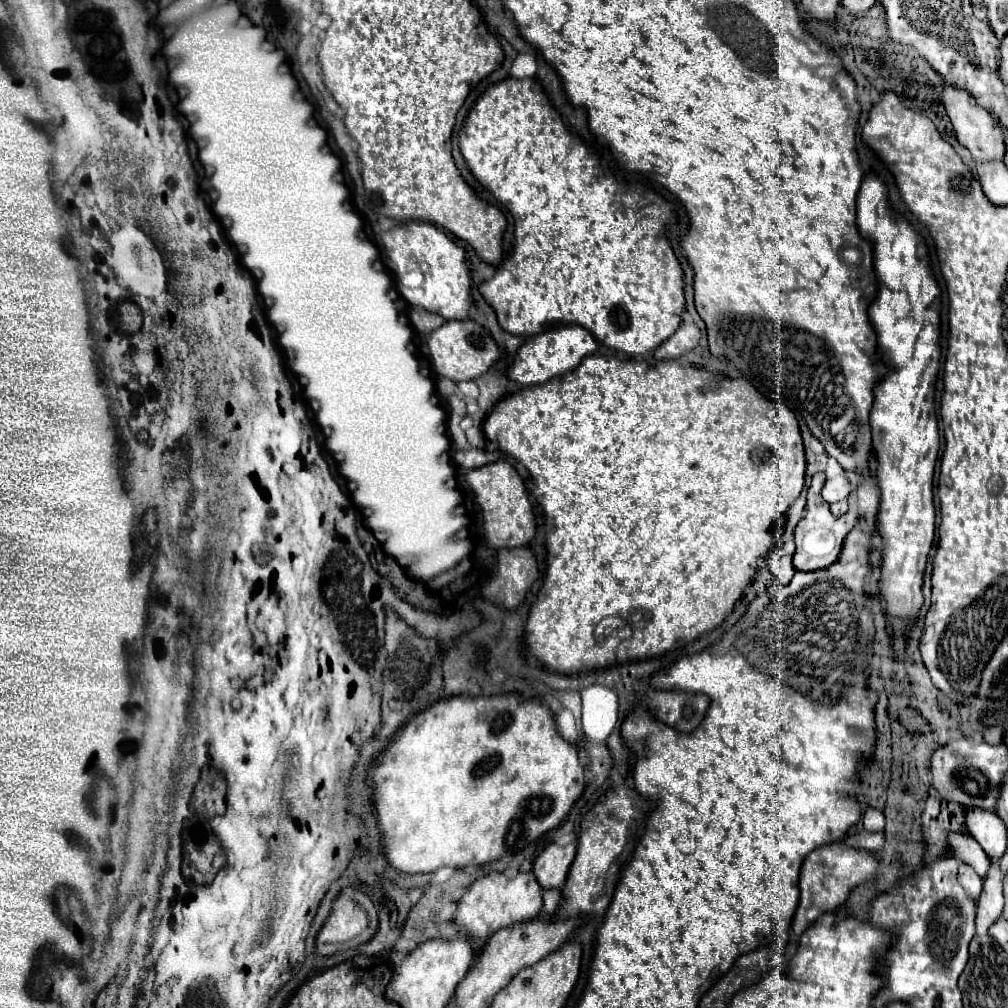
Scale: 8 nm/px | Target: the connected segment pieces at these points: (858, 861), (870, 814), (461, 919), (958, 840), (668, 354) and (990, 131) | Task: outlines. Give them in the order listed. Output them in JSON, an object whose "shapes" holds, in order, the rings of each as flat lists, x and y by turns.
{"shapes":[[[834,842,834,844,822,846,818,850,810,852,800,870,800,897,794,914,793,932,801,936,824,912,832,912,838,904,842,904,848,898,848,892,858,882,870,878,876,870,878,870,878,862,876,862,874,854,870,854,868,850,848,848,844,842]],[[868,808,866,814,864,814,864,818,862,818,864,828,866,828,868,832,874,832,874,826,882,826,882,820,884,820,884,816,882,816,882,812,876,810,876,808]],[[492,872,488,876,478,878,458,900,454,924,464,926,468,936,476,940,486,940,500,928,536,918,540,910,542,910,542,886,538,884,532,872,518,872,514,878,508,878,506,874,500,872]],[[950,834,950,848,962,862,970,864,982,880,986,878,990,868,990,858,970,834]],[[682,322,680,328,666,342,662,342,662,346,654,350,654,358,656,360,680,358,682,354,690,352,698,344,698,340,700,340,700,328,694,322,690,324]],[[942,80,942,90,944,90,942,102,944,102,946,114,952,120,958,142,972,152,976,162,986,162,990,158,1002,160,1004,158,1004,126,1000,124,1000,120,996,116,992,116,986,108,982,108,968,90,958,88,946,80]]]}

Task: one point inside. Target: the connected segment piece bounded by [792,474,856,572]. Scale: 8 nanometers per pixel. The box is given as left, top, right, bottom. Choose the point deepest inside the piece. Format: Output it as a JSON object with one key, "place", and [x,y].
{"place":[818,529]}

